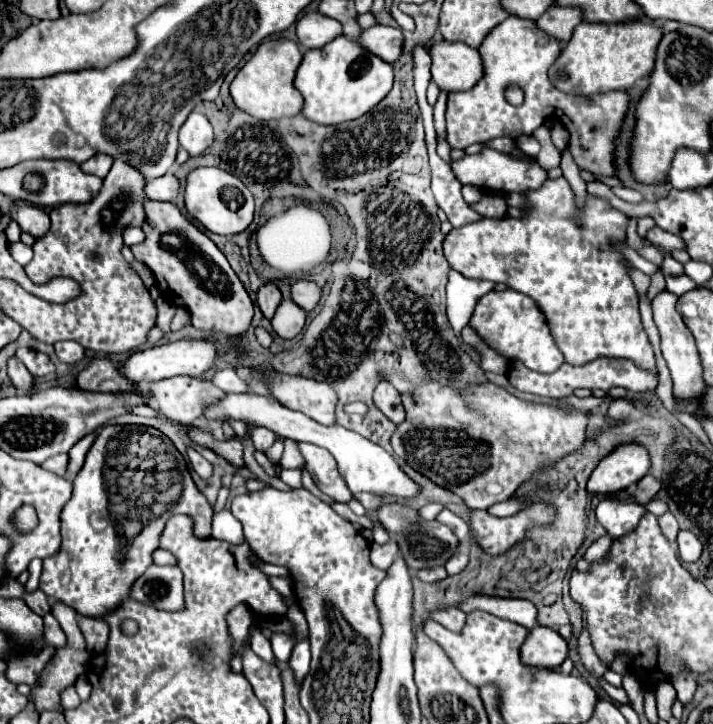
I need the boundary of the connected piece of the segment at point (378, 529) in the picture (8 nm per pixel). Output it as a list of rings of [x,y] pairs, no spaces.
[[[368,514],[367,516],[371,518],[374,523],[373,541],[381,545],[387,543],[389,541],[389,534],[387,531],[385,531],[374,514]]]

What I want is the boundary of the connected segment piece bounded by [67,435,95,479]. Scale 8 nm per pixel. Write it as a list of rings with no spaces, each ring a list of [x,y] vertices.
[[[87,435],[87,439],[75,443],[75,447],[71,447],[69,451],[69,467],[67,467],[67,479],[73,479],[77,475],[77,471],[83,467],[85,455],[91,447],[91,443],[95,441],[95,435]]]

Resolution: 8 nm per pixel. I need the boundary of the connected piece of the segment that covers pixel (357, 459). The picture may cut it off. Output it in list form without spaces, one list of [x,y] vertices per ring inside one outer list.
[[[225,393],[217,403],[209,405],[203,415],[207,419],[215,419],[215,421],[229,421],[229,419],[241,419],[247,425],[253,427],[267,427],[271,429],[275,435],[281,437],[289,437],[293,441],[305,441],[305,443],[313,443],[319,445],[323,449],[327,449],[339,465],[339,471],[343,475],[343,479],[347,481],[347,487],[351,489],[351,493],[359,493],[359,491],[369,491],[375,495],[393,495],[393,497],[415,497],[419,493],[419,487],[397,467],[395,459],[379,445],[371,443],[369,439],[361,437],[359,433],[353,433],[349,429],[343,429],[339,425],[331,425],[331,427],[323,427],[319,423],[315,423],[313,419],[307,419],[303,413],[291,411],[287,407],[283,407],[281,403],[277,403],[277,399],[273,397],[261,397],[255,393]]]

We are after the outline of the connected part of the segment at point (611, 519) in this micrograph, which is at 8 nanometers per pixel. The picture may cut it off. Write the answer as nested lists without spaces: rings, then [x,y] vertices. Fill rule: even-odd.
[[[603,499],[597,509],[597,521],[607,529],[607,535],[613,539],[631,533],[639,519],[645,513],[645,507],[635,501],[619,501],[619,499]]]

